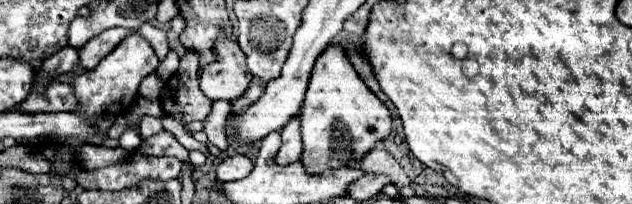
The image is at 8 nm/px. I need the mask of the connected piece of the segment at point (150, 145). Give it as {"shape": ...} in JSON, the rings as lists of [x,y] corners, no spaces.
{"shape":[[[161,131],[161,133],[157,133],[157,135],[149,137],[149,139],[145,139],[139,149],[143,149],[143,153],[151,153],[151,155],[155,155],[155,157],[159,157],[159,155],[169,155],[169,157],[177,157],[179,161],[185,161],[185,163],[189,161],[187,149],[185,149],[185,147],[175,139],[175,135],[169,133],[169,131]]]}

